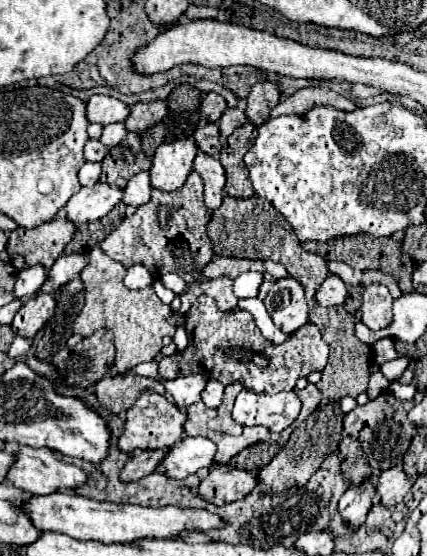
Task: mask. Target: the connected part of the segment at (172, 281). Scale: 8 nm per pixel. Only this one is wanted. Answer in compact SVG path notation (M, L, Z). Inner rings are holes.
M164 274L164 276L160 278L160 282L162 282L168 290L172 290L174 294L182 294L184 288L186 288L186 282L184 282L178 274Z

